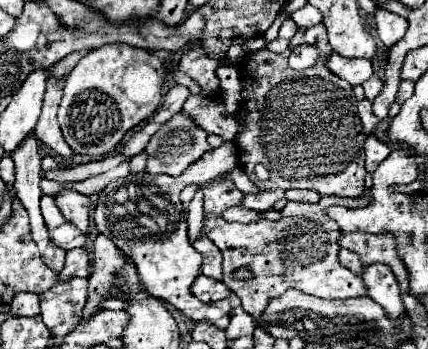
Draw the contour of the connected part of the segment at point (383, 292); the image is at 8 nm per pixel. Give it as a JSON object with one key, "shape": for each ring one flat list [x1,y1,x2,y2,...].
{"shape":[[382,263,368,265,364,269,364,281,368,287,370,299,374,299,386,313,390,313,390,317,394,317,394,321,398,321,398,317,402,317,402,313,406,313,402,299,400,299,398,281,388,265,382,265]]}

